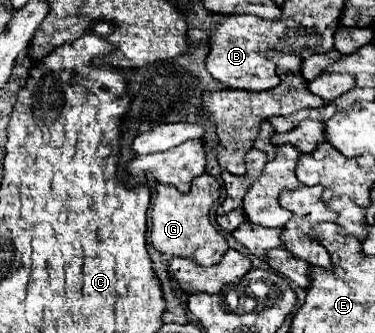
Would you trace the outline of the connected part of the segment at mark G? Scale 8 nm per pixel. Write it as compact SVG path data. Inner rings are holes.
M208 172L194 178L188 194L178 192L174 186L158 184L156 200L152 206L152 244L162 254L196 258L196 262L202 266L218 264L222 256L228 252L226 238L210 220L210 210L218 200L220 200L220 184Z

